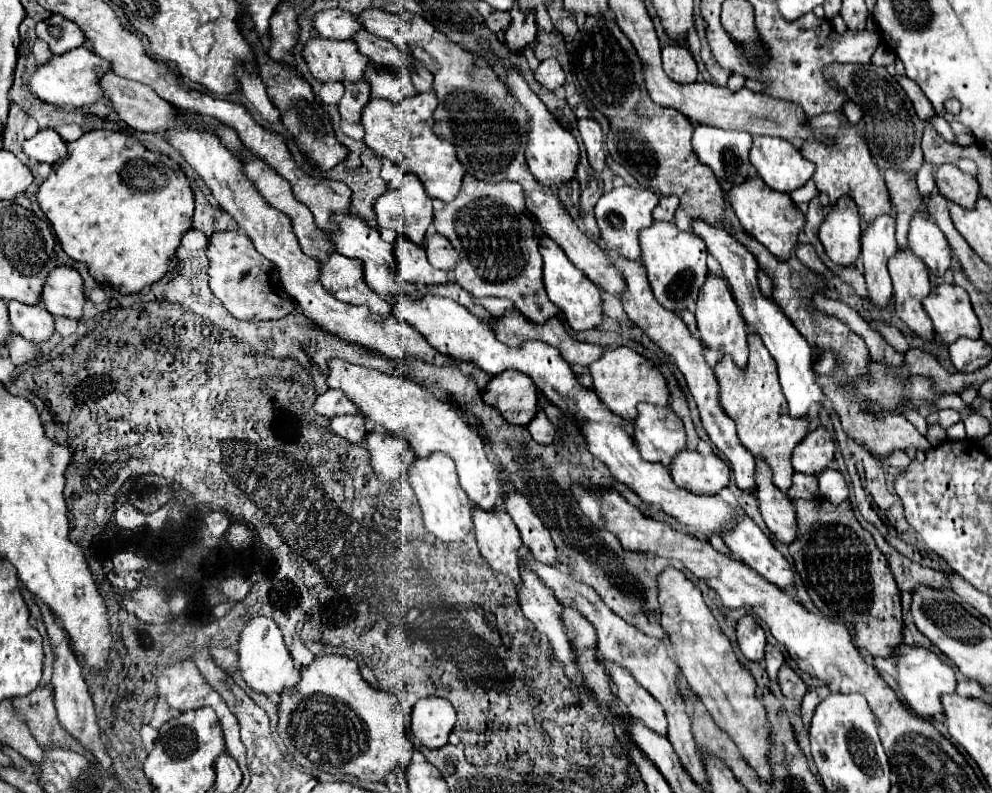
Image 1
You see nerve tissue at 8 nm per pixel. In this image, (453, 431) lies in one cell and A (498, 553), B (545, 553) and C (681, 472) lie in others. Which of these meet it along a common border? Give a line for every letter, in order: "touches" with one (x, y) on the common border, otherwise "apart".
A: touches (484, 508)
B: touches (500, 483)
C: apart

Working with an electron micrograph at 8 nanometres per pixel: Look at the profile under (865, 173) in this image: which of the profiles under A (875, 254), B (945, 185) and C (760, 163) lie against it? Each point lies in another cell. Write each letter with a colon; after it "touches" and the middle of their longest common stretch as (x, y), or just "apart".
A: touches (879, 216)
B: apart
C: touches (807, 160)

